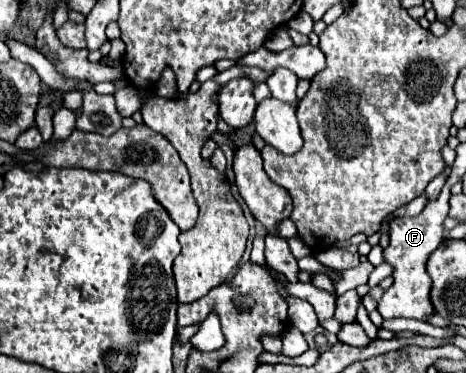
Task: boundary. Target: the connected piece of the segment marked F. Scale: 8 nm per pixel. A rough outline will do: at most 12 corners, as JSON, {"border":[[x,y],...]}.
{"border":[[449,185],[417,217],[393,219],[383,261],[393,285],[377,311],[433,313],[427,257],[445,237]]}

